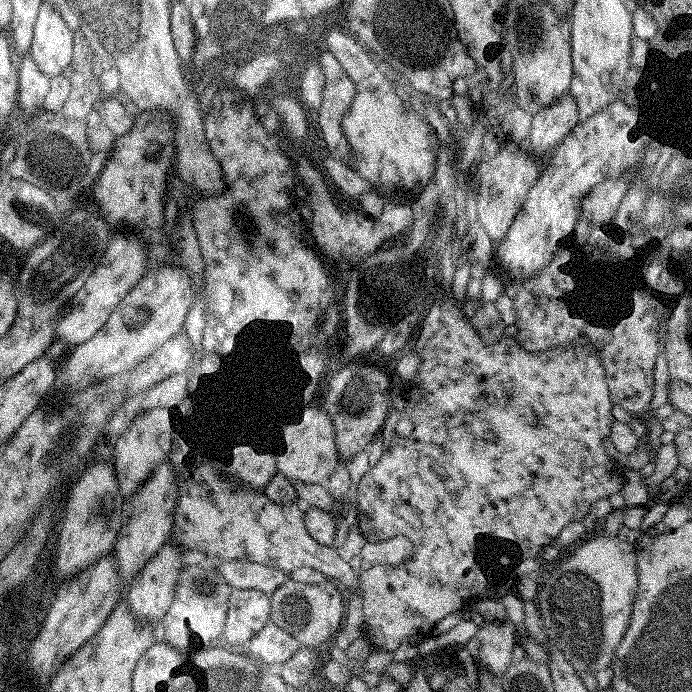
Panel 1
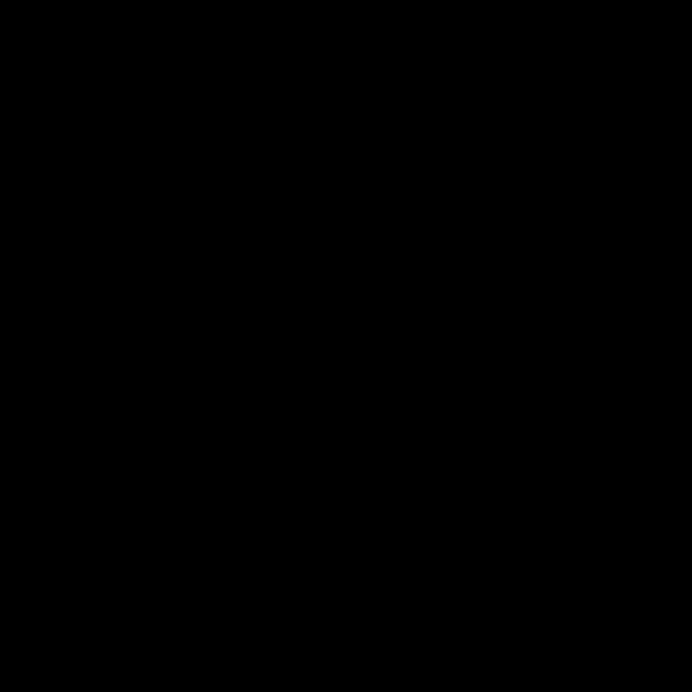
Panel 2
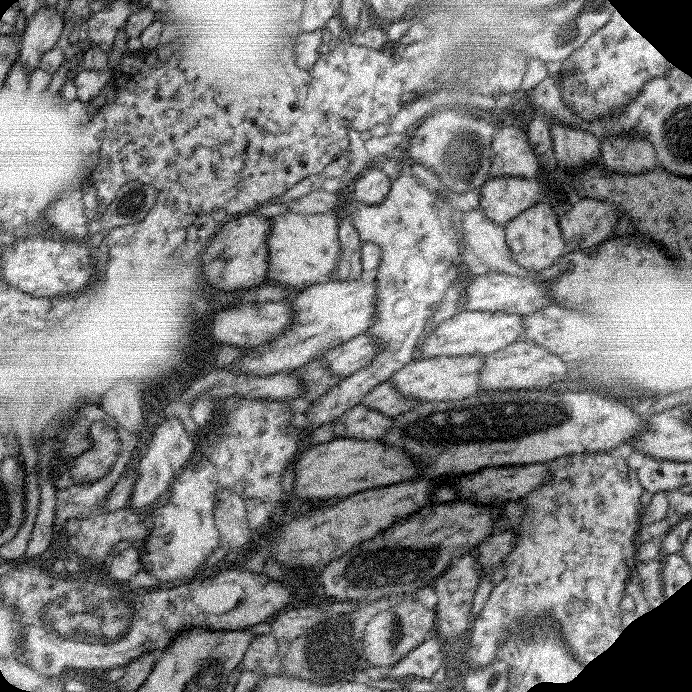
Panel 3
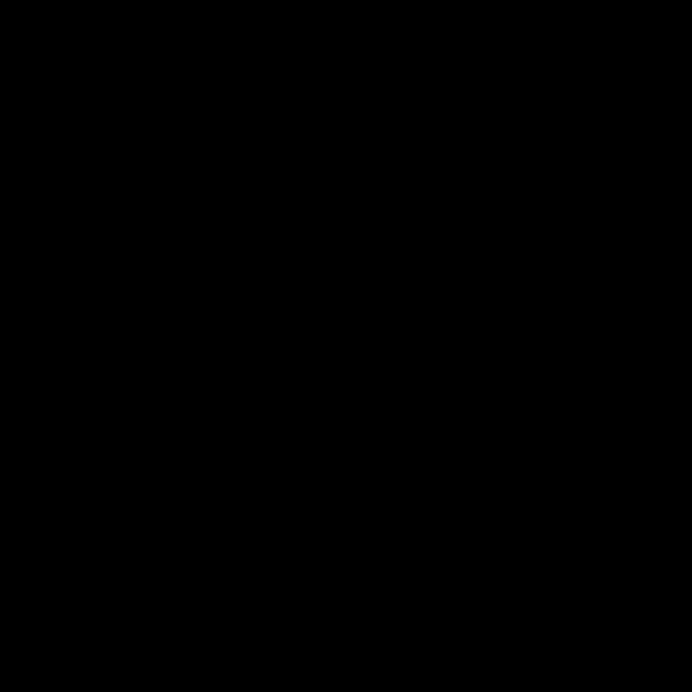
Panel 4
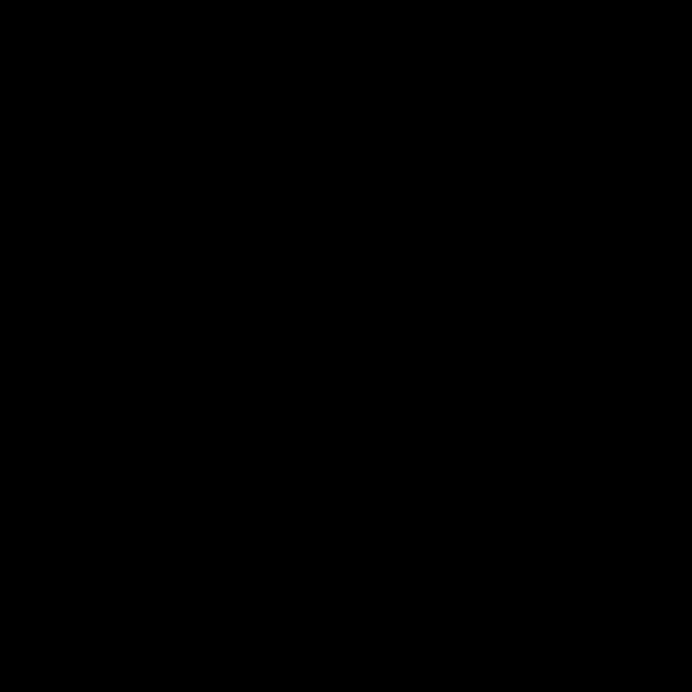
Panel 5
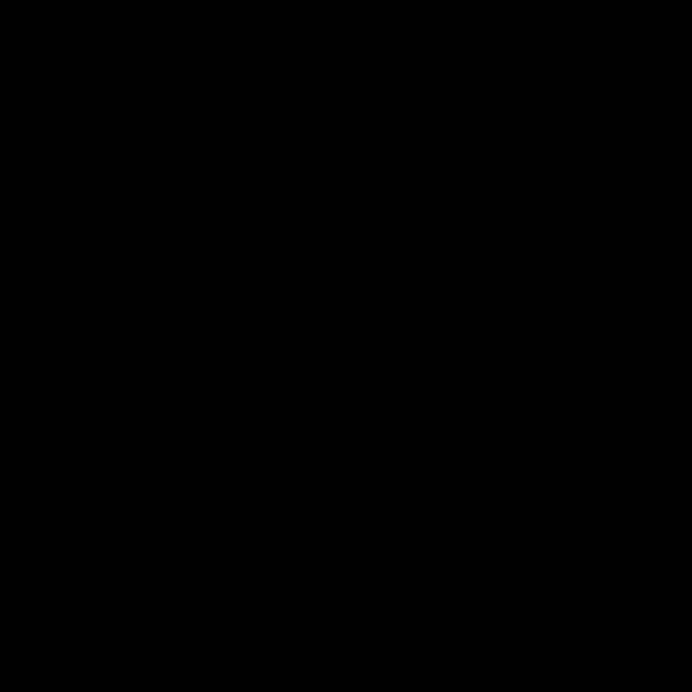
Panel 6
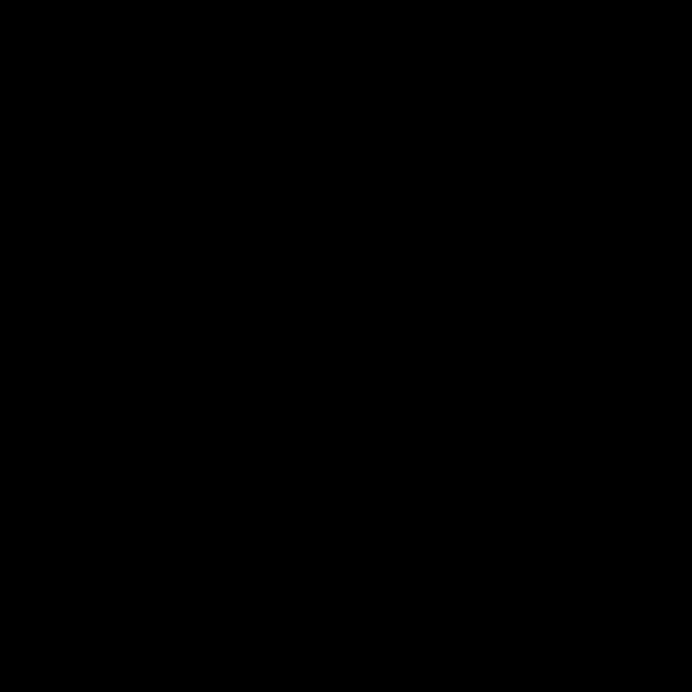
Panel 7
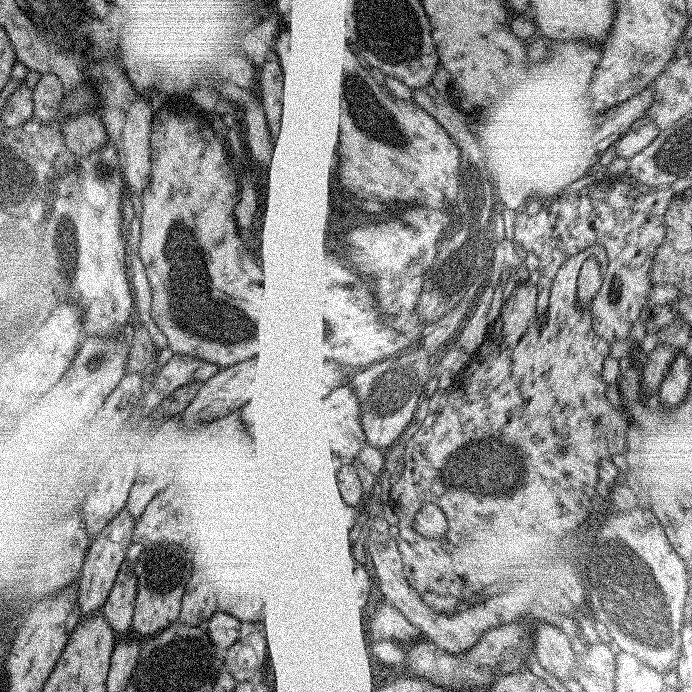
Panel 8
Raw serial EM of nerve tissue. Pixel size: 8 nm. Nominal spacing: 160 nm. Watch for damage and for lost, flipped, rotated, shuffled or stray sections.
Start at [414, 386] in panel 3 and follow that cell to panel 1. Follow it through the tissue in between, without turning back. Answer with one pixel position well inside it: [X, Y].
[151, 439]

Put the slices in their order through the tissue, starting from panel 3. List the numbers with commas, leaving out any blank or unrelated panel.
3, 1, 8

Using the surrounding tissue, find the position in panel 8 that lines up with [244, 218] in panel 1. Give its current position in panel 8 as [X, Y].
[184, 244]

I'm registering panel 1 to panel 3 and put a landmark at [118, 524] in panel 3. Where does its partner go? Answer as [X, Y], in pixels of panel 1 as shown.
[287, 99]

